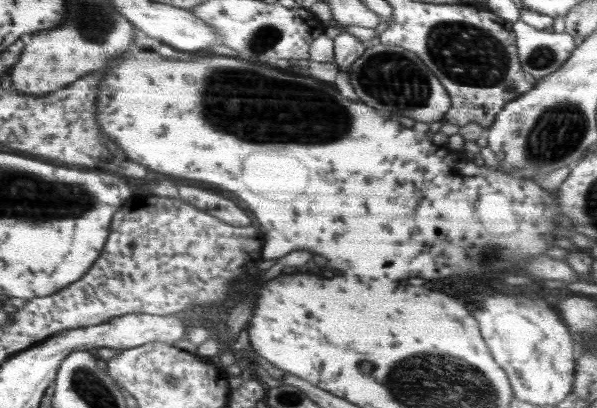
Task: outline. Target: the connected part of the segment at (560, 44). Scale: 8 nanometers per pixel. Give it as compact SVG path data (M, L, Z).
M520 19L514 22L521 67L534 78L548 77L560 69L574 54L576 42L568 32L538 30Z

